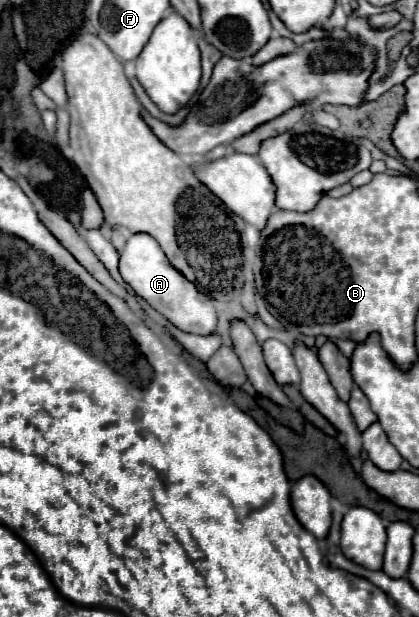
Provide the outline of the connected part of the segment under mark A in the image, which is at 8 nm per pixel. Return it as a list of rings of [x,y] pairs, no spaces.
[[[136,233],[126,241],[126,247],[120,255],[120,275],[136,291],[136,295],[140,295],[152,309],[162,313],[180,331],[196,335],[210,335],[216,331],[216,309],[212,299],[198,291],[194,283],[184,279],[184,275],[180,275],[180,271],[168,263],[164,251],[152,235]]]

